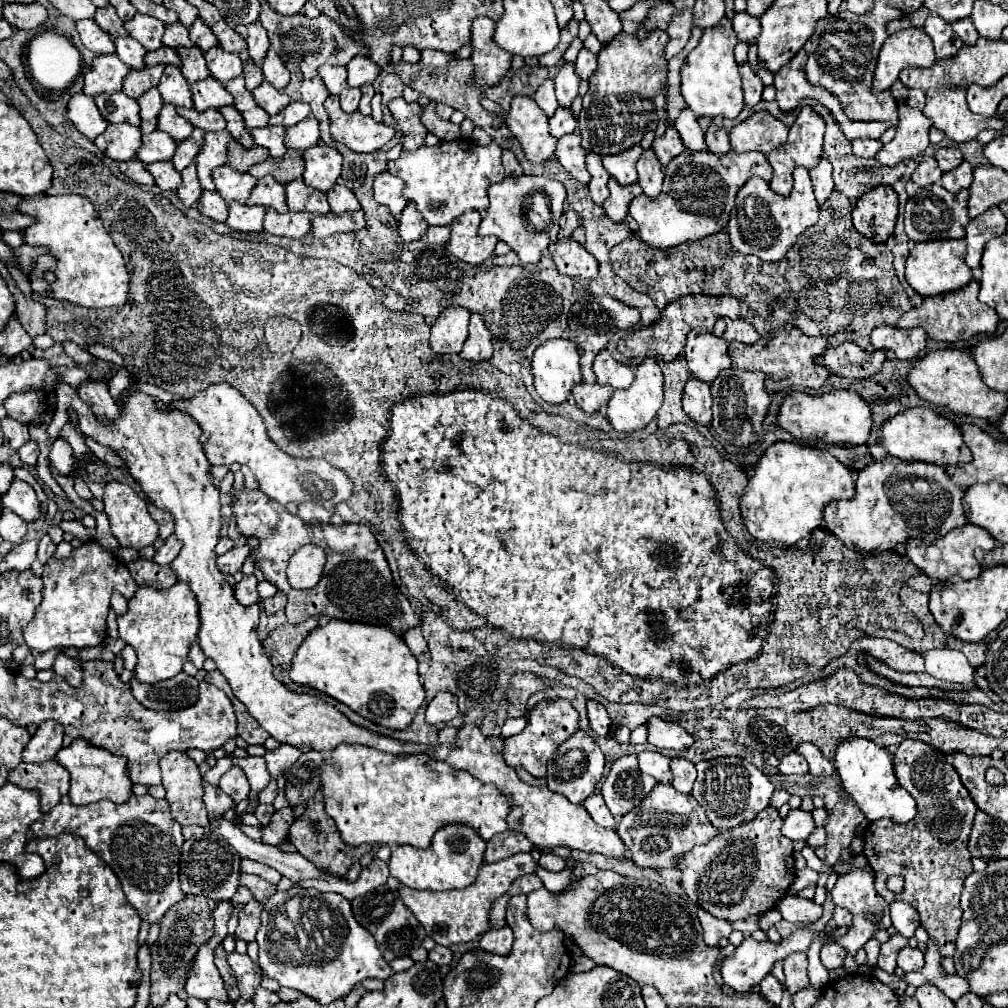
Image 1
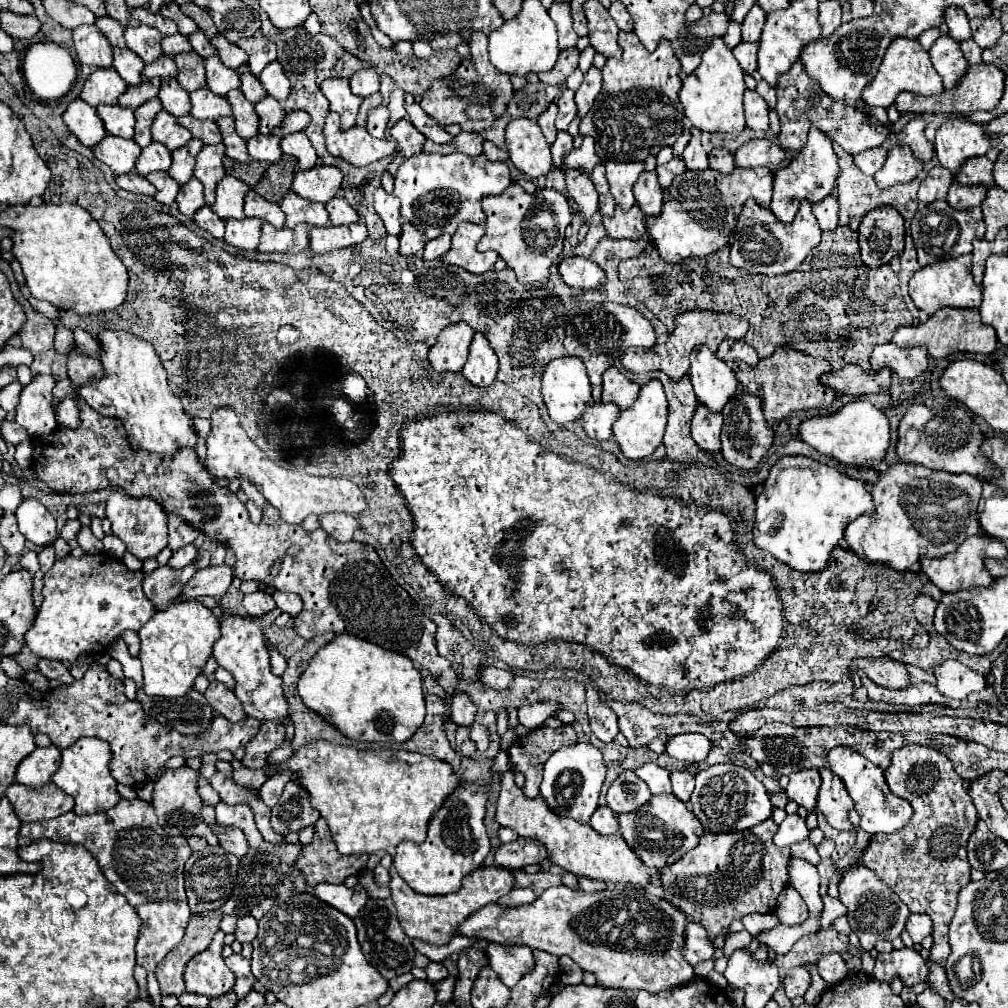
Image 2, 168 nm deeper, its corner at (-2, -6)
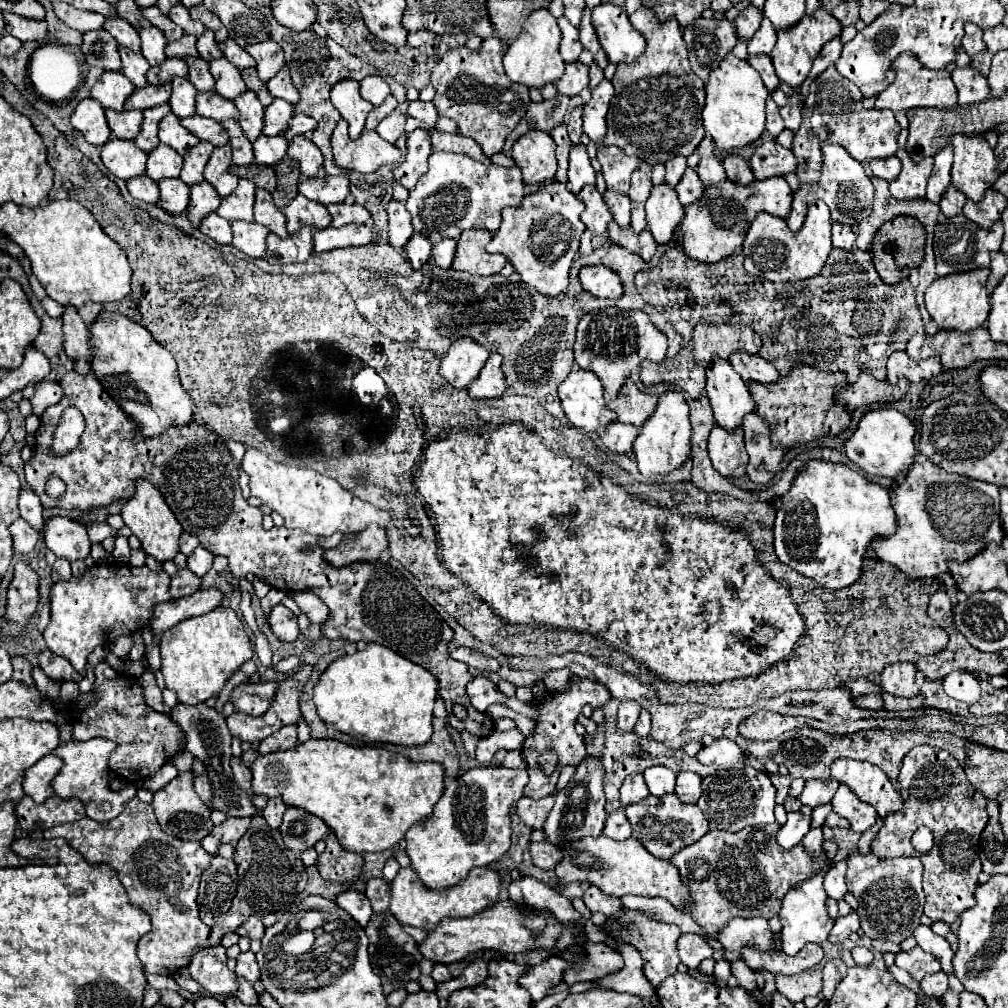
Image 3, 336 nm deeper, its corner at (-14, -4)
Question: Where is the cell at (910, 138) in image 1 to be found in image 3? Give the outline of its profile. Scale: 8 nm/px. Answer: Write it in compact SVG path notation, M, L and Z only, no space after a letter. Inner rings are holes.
M898 150L896 156L902 160L902 172L898 180L890 182L890 192L896 200L916 200L926 196L926 184L934 168L934 160L922 160L922 164L914 164L906 150Z

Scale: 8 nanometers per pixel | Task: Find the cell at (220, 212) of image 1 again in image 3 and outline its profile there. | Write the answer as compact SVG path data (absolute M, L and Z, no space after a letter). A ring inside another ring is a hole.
M212 212L210 216L206 216L206 218L200 222L198 230L200 230L202 234L206 234L208 238L212 238L214 242L218 242L218 244L230 244L230 242L232 242L230 222L224 220L222 216L218 216L216 212Z

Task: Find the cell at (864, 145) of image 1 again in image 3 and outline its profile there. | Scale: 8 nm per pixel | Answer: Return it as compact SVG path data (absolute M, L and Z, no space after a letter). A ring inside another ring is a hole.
M890 156L890 160L872 160L870 170L874 176L882 180L896 180L900 174L900 160L896 156Z

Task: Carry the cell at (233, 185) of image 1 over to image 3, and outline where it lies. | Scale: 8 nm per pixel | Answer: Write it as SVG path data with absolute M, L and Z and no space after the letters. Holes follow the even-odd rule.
M240 178L238 182L238 188L222 198L220 206L218 206L218 216L230 220L230 222L236 222L236 220L252 220L252 204L254 204L254 182L246 180L246 178Z

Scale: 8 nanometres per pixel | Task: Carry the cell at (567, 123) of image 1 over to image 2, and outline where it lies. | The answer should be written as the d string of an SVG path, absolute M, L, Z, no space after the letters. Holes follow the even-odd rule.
M558 132L556 142L552 144L552 162L556 168L562 164L562 156L572 150L572 136L568 132Z

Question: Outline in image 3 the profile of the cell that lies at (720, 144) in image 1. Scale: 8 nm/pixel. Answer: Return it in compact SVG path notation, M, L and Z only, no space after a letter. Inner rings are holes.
M728 154L722 160L722 164L724 164L728 180L732 180L736 184L744 184L744 186L754 182L754 174L752 174L752 170L750 170L750 166L748 166L748 162L744 158L740 158L736 154Z

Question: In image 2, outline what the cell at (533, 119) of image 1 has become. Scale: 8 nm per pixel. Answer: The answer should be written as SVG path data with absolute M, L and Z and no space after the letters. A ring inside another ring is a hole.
M512 120L506 126L506 148L514 166L528 178L538 178L552 168L550 146L536 120Z

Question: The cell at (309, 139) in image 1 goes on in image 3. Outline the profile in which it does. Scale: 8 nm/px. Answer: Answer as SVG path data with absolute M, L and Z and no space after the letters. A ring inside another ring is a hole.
M296 136L290 140L288 156L300 164L300 172L304 176L316 176L324 162L322 152L314 146L312 140L308 140L304 136Z

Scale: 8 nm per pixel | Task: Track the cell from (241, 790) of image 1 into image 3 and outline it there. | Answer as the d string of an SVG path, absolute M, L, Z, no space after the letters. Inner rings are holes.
M226 818L220 826L212 828L212 832L202 840L202 846L208 854L214 856L220 844L236 844L248 826L250 826L250 818Z

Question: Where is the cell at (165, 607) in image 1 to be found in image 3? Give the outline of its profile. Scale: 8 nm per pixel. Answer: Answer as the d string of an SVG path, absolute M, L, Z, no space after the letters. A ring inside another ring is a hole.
M218 606L212 612L184 620L178 628L170 628L160 638L160 654L166 686L178 694L182 704L200 704L212 696L218 696L228 678L240 670L240 666L252 660L254 650L248 634L234 610Z

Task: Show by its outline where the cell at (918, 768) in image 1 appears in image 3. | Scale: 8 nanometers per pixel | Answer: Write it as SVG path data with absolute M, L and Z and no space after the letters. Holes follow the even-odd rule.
M914 746L904 756L898 784L904 804L898 812L886 818L880 834L872 842L872 854L882 860L918 856L924 864L924 914L934 922L946 922L950 930L956 932L960 914L974 904L974 890L978 886L978 874L982 872L978 838L988 822L988 800L980 792L974 792L956 758L952 758L946 750L930 746ZM920 826L928 826L934 834L934 846L926 854L920 854L910 842L912 834Z

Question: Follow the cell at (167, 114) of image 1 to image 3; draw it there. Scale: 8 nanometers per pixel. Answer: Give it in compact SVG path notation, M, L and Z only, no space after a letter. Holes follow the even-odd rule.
M168 114L168 116L162 118L158 138L160 138L162 144L174 148L180 156L184 156L190 148L194 148L198 144L196 136L190 134L174 114Z

